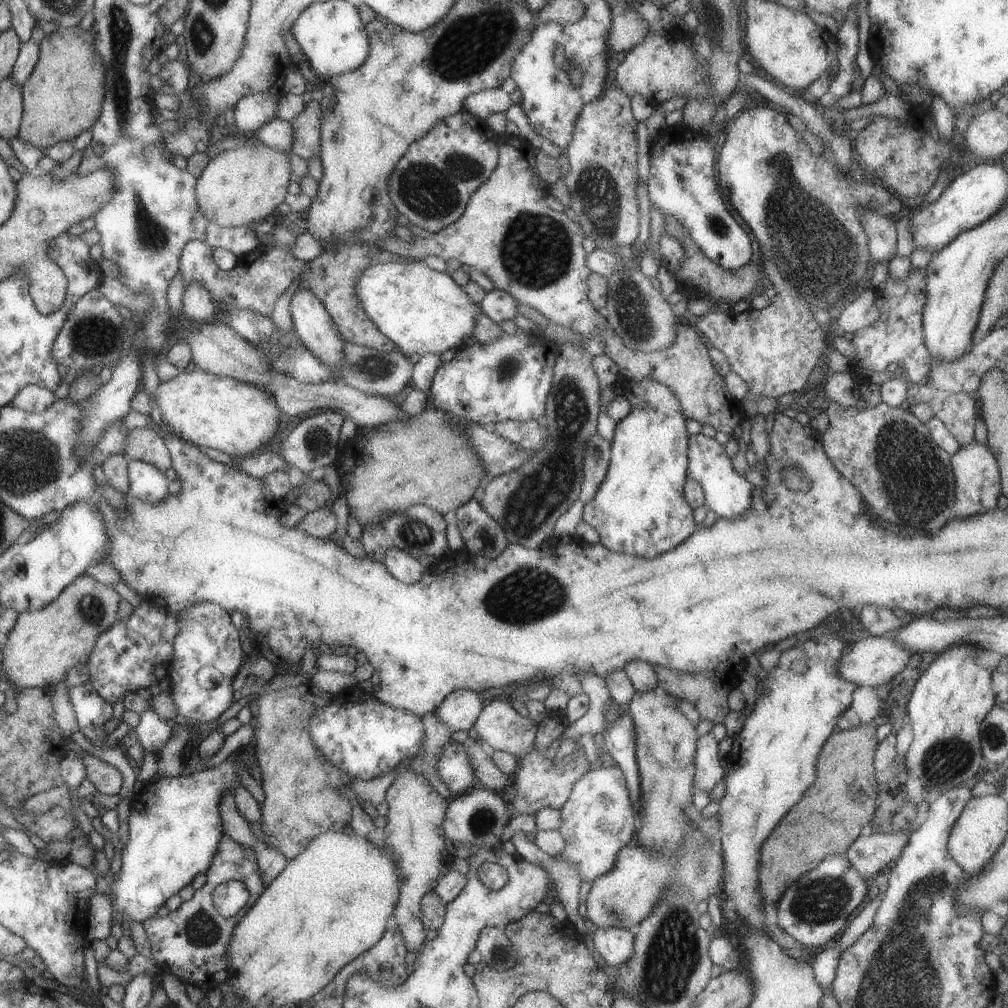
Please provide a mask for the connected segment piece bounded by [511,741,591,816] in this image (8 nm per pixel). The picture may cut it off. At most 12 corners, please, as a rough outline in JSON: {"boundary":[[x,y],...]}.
{"boundary":[[582,746],[563,765],[535,748],[519,759],[511,807],[561,809],[591,762]]}

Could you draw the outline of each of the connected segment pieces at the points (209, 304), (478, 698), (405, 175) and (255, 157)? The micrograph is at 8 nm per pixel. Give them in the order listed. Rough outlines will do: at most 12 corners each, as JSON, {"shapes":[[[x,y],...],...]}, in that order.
{"shapes":[[[202,285],[185,288],[182,315],[215,322],[218,306]],[[458,689],[435,714],[455,731],[470,730],[485,703]],[[460,110],[389,176],[402,216],[437,233],[498,163],[496,133]],[[248,144],[210,159],[197,203],[221,227],[276,214],[289,153]]]}

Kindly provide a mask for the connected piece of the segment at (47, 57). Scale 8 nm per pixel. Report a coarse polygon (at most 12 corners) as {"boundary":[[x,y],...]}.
{"boundary":[[58,27],[23,84],[17,138],[74,140],[100,116],[95,30]]}

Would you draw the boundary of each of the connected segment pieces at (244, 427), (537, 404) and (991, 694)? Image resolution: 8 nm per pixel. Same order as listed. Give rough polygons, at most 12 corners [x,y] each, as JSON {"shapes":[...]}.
{"shapes":[[[192,372],[160,382],[163,425],[230,458],[279,431],[270,391]],[[469,342],[429,404],[482,426],[546,414],[559,342]],[[954,645],[907,706],[910,777],[938,795],[975,781],[996,705],[977,647]]]}

